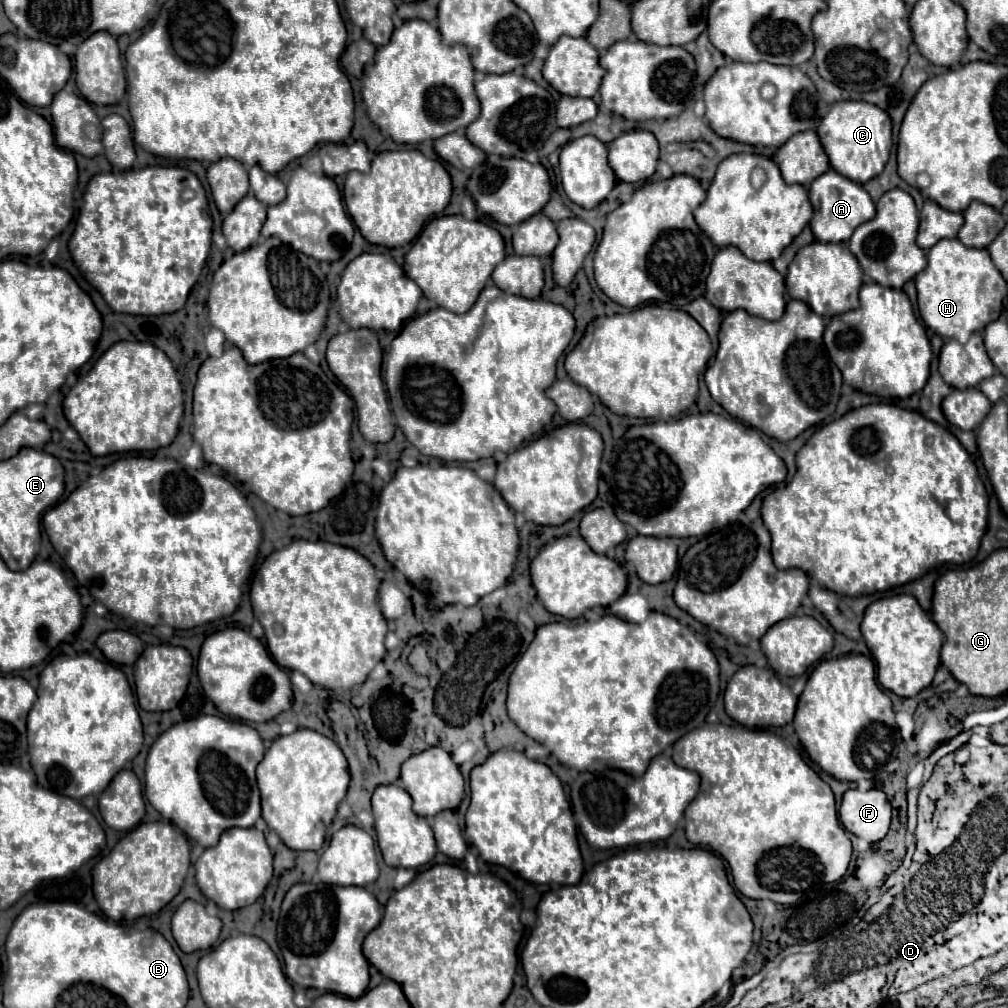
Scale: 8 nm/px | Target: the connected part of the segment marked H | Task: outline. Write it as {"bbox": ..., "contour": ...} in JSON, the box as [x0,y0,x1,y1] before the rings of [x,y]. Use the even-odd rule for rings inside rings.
{"bbox":[915,238,1007,344],"contour":[[[957,238],[939,240],[927,254],[927,268],[915,276],[919,314],[927,328],[943,340],[957,340],[965,344],[973,332],[981,332],[989,322],[999,318],[1003,298],[1007,296],[1007,282],[993,266],[985,248],[961,246]]]}

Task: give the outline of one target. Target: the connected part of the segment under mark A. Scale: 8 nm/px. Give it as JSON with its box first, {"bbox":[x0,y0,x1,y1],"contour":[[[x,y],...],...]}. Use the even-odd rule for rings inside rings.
{"bbox":[809,170,875,242],"contour":[[[827,170],[825,174],[821,174],[821,178],[813,180],[809,198],[813,204],[813,218],[811,218],[809,226],[815,234],[815,240],[819,240],[819,242],[847,242],[849,234],[853,234],[853,230],[861,222],[867,222],[875,214],[875,204],[873,204],[871,196],[865,192],[865,188],[861,184],[837,174],[835,170]]]}

